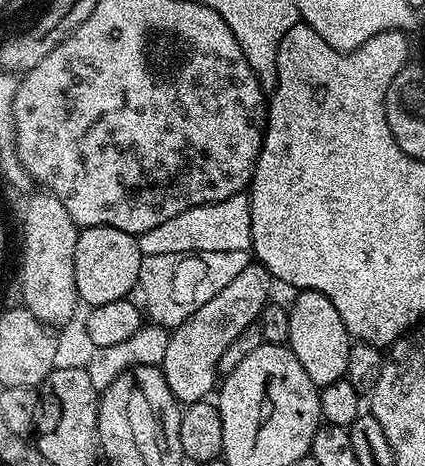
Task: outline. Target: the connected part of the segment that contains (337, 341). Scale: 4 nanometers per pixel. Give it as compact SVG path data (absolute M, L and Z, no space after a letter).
M299 290L293 296L294 303L288 306L288 345L304 372L308 372L308 380L321 388L345 378L352 339L344 320L340 320L340 312L336 312L336 304L318 290Z

